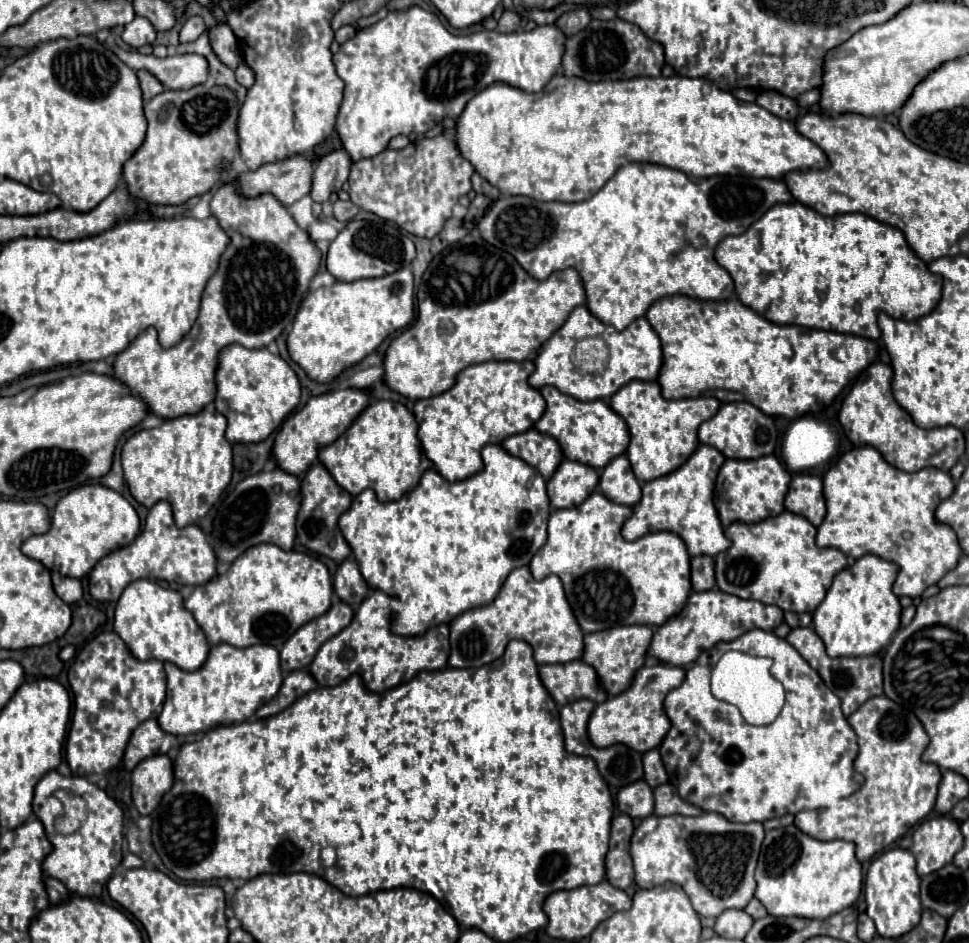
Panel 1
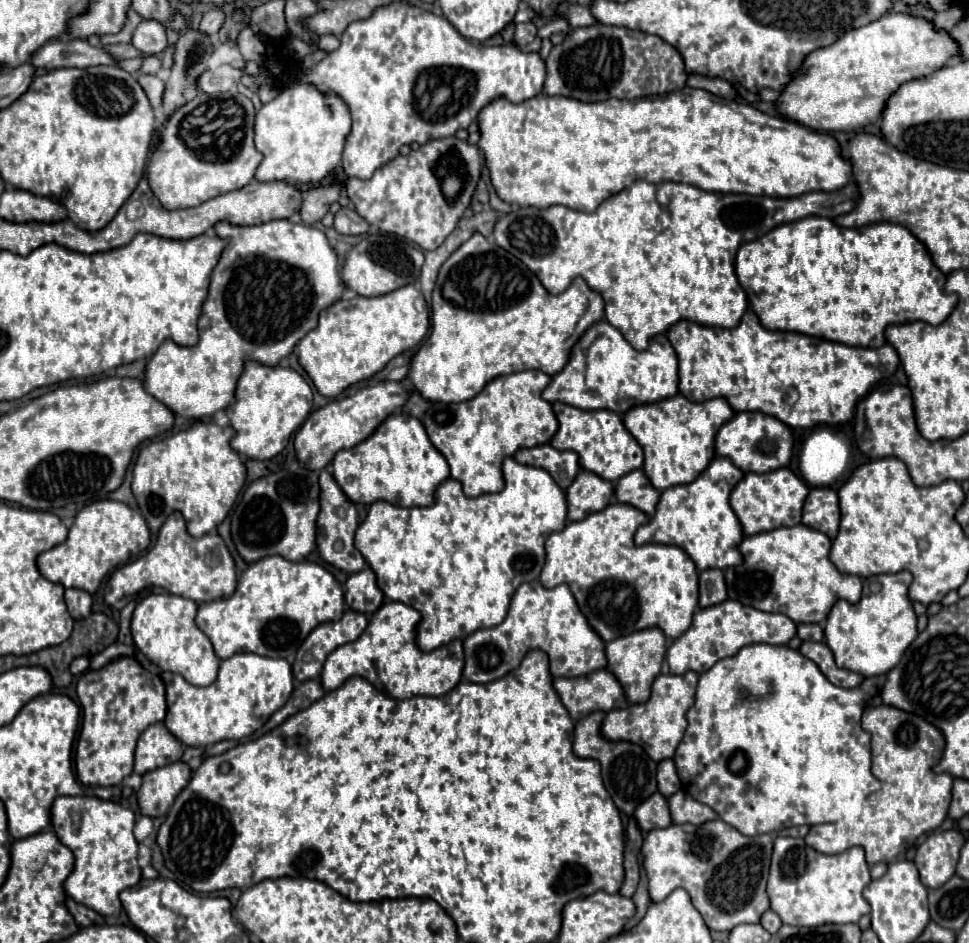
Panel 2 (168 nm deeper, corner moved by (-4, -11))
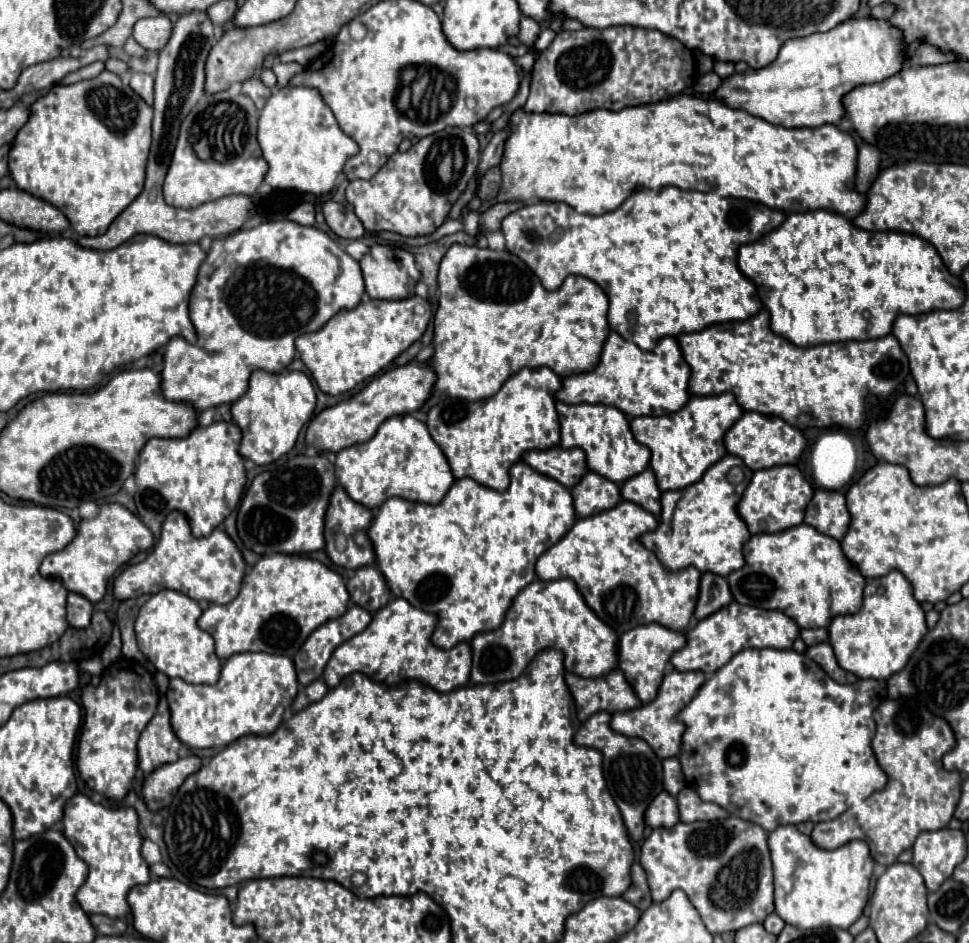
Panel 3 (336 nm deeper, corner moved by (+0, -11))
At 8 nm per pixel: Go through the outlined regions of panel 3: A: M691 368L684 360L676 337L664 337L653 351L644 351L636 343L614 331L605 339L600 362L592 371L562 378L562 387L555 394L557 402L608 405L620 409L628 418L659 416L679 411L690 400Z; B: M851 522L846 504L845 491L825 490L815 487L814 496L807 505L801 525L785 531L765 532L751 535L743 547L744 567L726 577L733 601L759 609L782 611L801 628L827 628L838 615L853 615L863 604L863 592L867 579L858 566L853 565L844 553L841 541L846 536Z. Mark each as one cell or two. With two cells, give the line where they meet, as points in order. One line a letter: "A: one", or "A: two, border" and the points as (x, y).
A: one
B: two, border (803, 522), (836, 538), (840, 542)

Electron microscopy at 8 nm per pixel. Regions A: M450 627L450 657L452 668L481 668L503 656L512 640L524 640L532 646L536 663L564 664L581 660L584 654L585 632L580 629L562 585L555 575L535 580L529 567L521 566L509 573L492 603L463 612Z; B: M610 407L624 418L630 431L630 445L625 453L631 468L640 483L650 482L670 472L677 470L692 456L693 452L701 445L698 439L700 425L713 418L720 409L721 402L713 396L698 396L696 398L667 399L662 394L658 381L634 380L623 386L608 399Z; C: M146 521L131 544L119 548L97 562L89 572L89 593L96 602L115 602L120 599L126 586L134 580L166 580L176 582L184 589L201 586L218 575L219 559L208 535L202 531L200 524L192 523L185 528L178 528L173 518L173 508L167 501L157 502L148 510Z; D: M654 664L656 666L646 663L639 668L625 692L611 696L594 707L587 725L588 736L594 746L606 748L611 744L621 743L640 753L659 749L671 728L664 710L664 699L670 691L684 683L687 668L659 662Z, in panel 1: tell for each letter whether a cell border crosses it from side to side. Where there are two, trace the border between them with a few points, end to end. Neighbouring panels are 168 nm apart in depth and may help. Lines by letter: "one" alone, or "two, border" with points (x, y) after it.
A: one
B: one
C: one
D: one

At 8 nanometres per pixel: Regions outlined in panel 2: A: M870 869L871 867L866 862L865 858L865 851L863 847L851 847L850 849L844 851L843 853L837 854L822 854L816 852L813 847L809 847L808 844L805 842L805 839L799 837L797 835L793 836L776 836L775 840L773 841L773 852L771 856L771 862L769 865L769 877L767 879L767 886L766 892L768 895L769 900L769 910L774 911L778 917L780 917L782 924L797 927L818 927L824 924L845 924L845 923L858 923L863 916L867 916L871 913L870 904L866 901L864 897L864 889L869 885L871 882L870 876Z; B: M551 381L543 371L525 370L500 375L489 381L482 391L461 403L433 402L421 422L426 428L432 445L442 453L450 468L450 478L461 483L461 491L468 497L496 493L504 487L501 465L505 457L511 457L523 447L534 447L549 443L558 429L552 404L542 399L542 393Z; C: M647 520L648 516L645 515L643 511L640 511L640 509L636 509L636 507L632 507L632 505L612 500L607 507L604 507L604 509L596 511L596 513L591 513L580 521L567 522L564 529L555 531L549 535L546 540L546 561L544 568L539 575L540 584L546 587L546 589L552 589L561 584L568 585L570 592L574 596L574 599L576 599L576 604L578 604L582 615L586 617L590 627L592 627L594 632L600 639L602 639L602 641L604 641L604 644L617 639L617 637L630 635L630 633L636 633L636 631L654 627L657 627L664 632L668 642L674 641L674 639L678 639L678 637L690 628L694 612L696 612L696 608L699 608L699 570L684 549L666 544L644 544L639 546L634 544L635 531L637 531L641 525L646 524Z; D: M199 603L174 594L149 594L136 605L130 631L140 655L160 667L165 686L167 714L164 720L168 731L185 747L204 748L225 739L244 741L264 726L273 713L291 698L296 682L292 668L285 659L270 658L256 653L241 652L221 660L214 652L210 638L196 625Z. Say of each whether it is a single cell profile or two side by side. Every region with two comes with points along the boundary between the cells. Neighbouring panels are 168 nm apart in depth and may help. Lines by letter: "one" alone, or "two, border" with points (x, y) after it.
A: one
B: one
C: one
D: two, border (220, 659), (214, 680), (206, 686), (191, 684), (177, 672), (169, 670), (160, 672)

